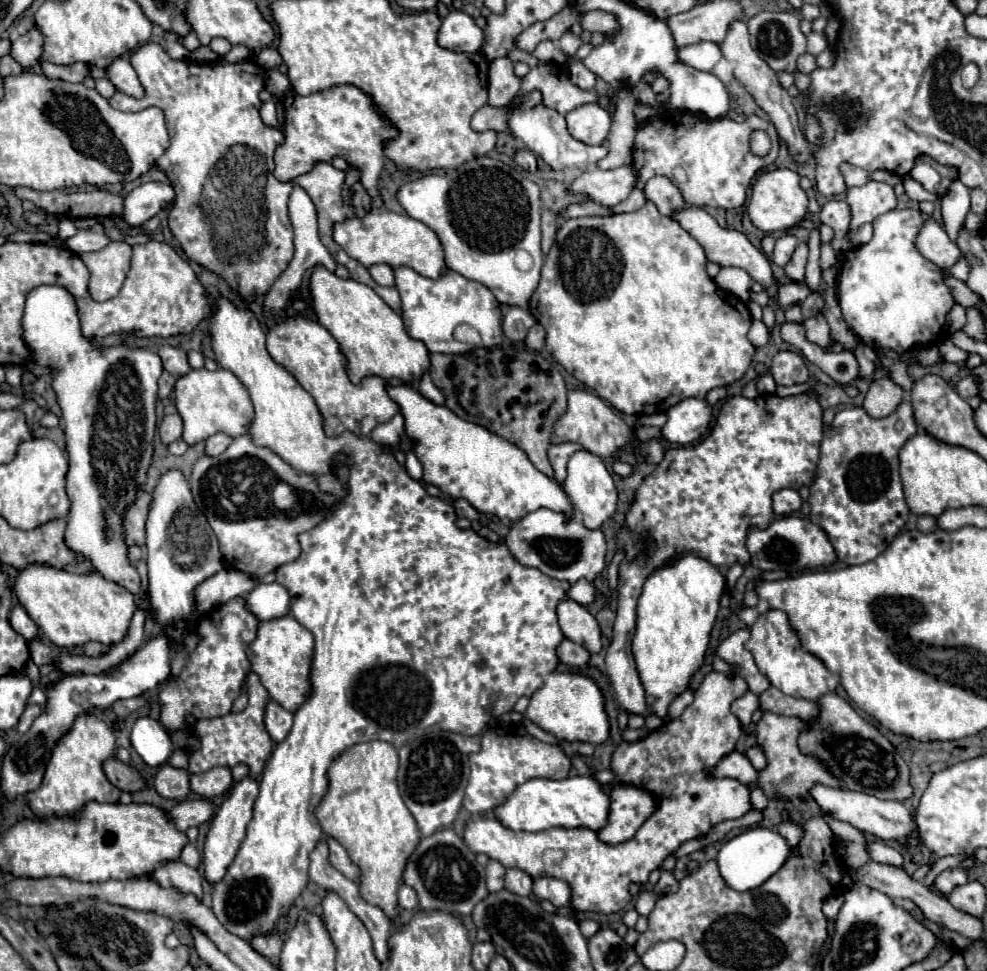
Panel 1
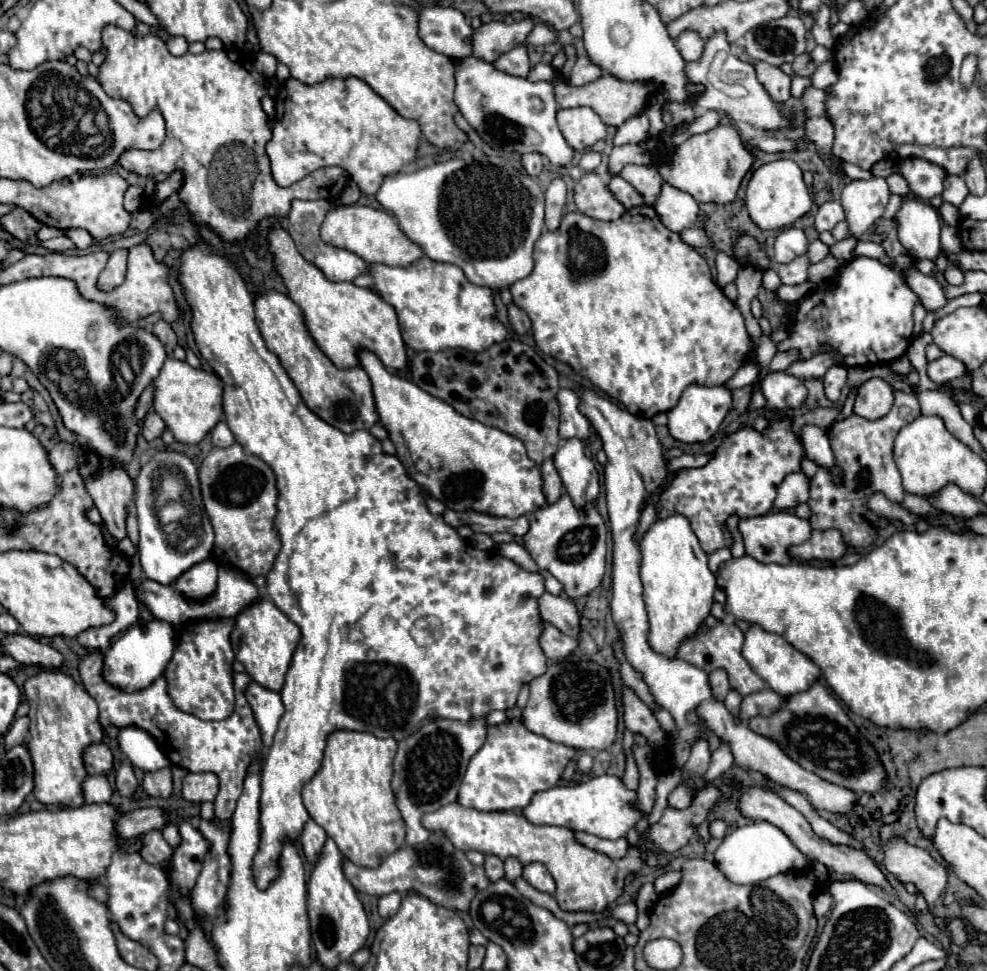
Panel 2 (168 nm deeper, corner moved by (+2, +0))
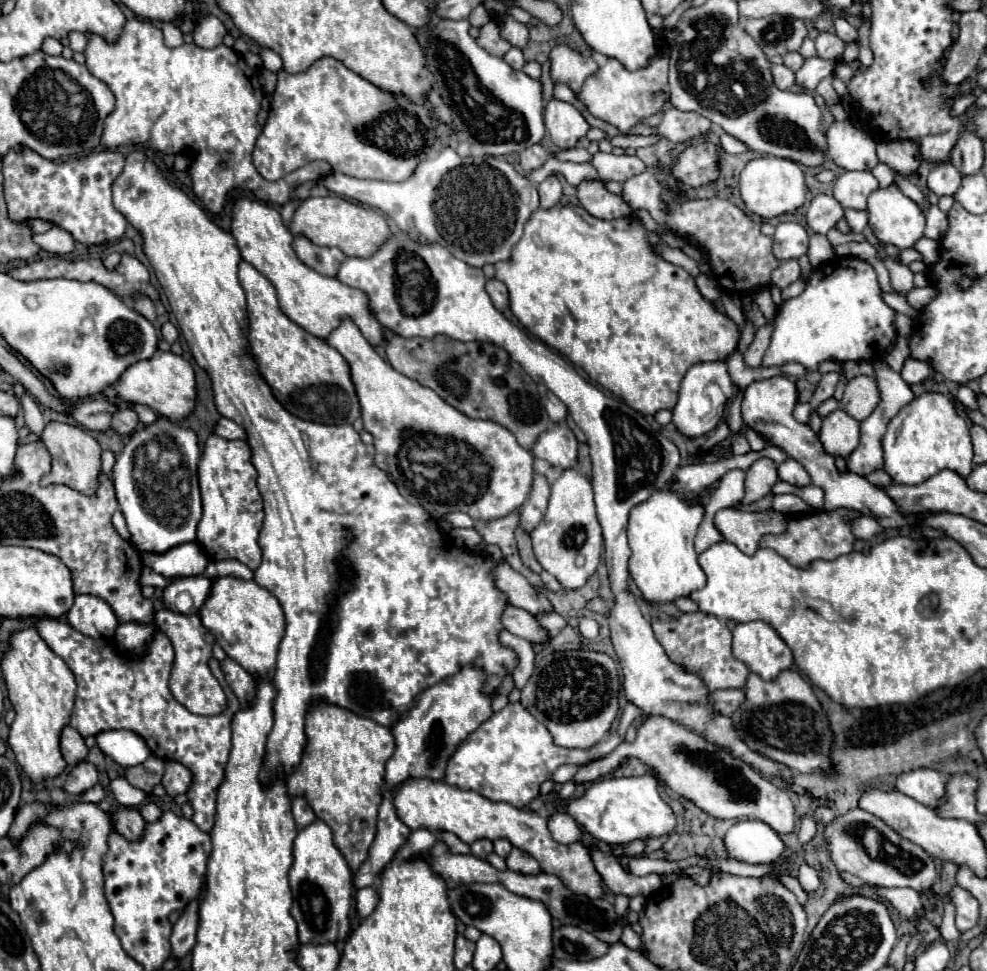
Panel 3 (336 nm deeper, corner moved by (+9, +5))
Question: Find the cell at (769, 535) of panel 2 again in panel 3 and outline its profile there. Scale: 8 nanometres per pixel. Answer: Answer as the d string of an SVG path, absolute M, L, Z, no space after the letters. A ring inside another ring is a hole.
M720 509L714 517L716 527L722 531L728 543L734 543L746 555L754 555L760 547L760 539L768 533L784 533L788 529L788 517L780 511L738 511Z

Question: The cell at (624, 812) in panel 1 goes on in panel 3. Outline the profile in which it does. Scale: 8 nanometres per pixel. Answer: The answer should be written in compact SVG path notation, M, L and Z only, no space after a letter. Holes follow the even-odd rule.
M552 813L548 817L548 827L552 837L558 843L576 843L578 839L582 839L582 831L578 827L578 823L574 819L570 819L570 815L566 813Z

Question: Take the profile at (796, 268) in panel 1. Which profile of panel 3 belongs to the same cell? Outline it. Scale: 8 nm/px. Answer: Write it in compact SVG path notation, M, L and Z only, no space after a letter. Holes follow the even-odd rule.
M796 259L782 261L774 271L772 271L772 285L784 289L790 283L794 283L800 277L800 265Z

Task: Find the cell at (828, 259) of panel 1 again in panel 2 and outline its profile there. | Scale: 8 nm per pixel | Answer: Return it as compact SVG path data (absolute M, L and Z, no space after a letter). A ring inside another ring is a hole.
M885 178L851 180L841 192L841 206L847 214L851 234L859 238L885 212L889 202L889 186Z

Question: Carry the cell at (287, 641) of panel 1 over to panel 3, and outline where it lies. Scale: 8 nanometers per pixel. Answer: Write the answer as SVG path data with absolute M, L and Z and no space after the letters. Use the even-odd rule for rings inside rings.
M216 577L210 597L206 599L206 603L200 611L200 619L210 629L210 633L216 637L216 643L228 653L230 659L240 663L256 679L264 679L264 681L272 679L274 667L276 667L278 645L284 637L284 627L286 627L284 611L282 611L278 599L274 599L274 595L270 595L264 587L258 587L254 581L244 581L244 579L236 579L236 577Z

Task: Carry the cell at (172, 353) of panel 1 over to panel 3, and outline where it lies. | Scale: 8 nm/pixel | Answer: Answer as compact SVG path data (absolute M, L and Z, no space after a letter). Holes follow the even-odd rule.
M136 297L134 299L134 311L138 311L140 315L144 315L148 321L154 321L156 319L154 303L148 297Z

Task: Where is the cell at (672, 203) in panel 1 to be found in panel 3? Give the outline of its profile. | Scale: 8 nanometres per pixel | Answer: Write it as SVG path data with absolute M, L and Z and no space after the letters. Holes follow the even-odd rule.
M598 151L592 157L592 165L598 171L600 179L604 181L626 181L634 175L640 175L642 171L646 171L648 167L644 165L642 159L638 159L636 155L614 155L614 153L602 153Z

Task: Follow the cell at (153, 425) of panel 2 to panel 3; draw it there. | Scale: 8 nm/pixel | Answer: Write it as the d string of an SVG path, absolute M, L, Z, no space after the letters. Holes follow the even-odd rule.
M126 407L126 409L120 409L120 411L116 411L116 413L114 413L112 429L116 429L116 431L118 431L118 433L122 433L122 435L132 435L132 433L136 431L138 423L140 423L138 413L136 413L134 409Z

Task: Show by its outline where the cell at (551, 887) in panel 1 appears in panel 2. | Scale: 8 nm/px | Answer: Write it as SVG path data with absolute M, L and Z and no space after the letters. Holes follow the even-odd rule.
M533 862L533 864L527 864L523 868L523 878L533 886L537 888L539 892L547 892L547 894L555 894L555 880L551 878L551 874L547 872L547 868L539 862Z

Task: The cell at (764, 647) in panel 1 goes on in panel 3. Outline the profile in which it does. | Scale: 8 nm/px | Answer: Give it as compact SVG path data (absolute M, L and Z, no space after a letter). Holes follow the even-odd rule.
M764 621L738 623L732 631L734 657L758 673L764 681L774 681L782 671L794 667L794 655L780 635Z

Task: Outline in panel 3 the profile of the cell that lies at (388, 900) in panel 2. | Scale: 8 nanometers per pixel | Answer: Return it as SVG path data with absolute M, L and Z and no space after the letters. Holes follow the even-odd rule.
M374 887L358 889L358 893L356 893L356 911L358 911L360 917L370 915L376 905L378 905L378 891Z

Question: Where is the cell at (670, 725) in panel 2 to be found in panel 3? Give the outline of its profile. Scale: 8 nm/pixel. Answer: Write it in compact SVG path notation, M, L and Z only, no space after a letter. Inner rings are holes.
M508 703L502 711L494 713L484 721L464 743L458 745L456 753L448 761L446 783L460 787L464 791L476 791L490 801L510 803L518 809L526 809L530 801L538 795L540 785L564 763L586 765L594 759L608 755L616 745L622 743L622 735L630 727L632 719L644 715L634 703L624 707L620 725L614 733L606 735L604 741L588 749L564 749L556 747L550 733L542 723L538 723L520 703Z

